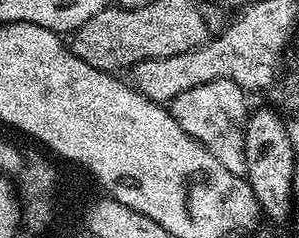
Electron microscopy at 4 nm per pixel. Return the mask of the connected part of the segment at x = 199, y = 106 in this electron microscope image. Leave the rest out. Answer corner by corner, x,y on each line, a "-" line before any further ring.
217,79
199,84
193,90
179,92
171,101
171,113
179,128
206,146
211,156
215,156
215,160
227,168
227,172
240,175
244,175
247,168
245,122
251,113
251,105
245,97
247,91
239,84
230,79

